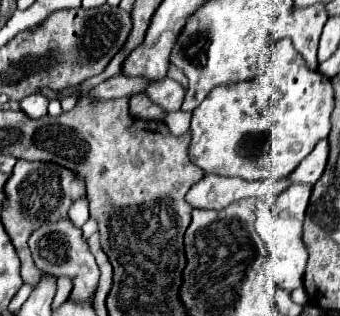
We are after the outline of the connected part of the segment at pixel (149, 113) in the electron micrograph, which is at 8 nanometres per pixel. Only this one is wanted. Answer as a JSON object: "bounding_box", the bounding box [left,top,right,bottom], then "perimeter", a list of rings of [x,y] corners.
{"bounding_box":[130,93,166,121],"perimeter":[[[140,93],[130,99],[130,115],[134,115],[134,119],[160,121],[166,113],[158,105],[154,105],[150,99],[146,99],[144,93]]]}

